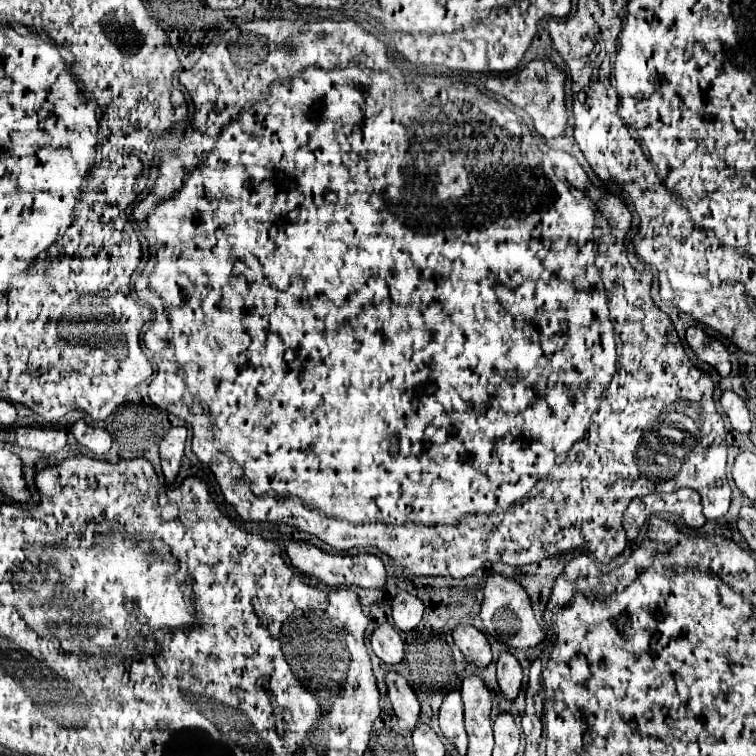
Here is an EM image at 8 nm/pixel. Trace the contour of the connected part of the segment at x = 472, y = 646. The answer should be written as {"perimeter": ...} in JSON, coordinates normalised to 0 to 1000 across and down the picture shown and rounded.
{"perimeter":[[[606,827],[598,837],[601,851],[608,856],[608,861],[632,882],[643,882],[651,874],[648,851],[643,837],[624,827]]]}

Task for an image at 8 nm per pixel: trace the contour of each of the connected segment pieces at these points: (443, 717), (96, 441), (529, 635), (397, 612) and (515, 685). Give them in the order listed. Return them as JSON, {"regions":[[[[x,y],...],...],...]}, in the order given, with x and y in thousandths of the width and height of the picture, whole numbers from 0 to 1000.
{"regions":[[[[595,911],[582,933],[582,964],[585,972],[590,972],[608,999],[616,999],[619,975],[614,960],[614,930],[606,911]]],[[[111,557],[106,560],[98,560],[95,562],[95,573],[101,578],[101,583],[111,591],[116,591],[119,597],[130,599],[130,602],[138,602],[146,597],[146,586],[148,586],[148,578],[140,567],[132,567],[132,565],[119,565],[114,562]]],[[[648,755],[646,766],[643,766],[635,816],[638,816],[638,824],[643,827],[643,837],[659,848],[672,851],[675,856],[696,858],[696,856],[712,853],[720,845],[720,832],[712,827],[712,821],[706,816],[696,779],[690,774],[685,774],[680,766],[672,766],[656,755]]],[[[537,782],[524,784],[519,795],[519,816],[521,827],[529,835],[545,835],[558,821],[558,813],[561,813],[561,798],[553,790]]],[[[664,861],[659,874],[656,874],[656,882],[659,882],[661,914],[672,925],[680,925],[688,917],[688,909],[690,909],[690,882],[688,882],[685,869],[675,861]]]]}

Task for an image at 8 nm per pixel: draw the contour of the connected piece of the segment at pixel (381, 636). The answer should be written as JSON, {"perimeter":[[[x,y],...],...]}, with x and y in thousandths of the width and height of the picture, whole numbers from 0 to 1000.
{"perimeter":[[[503,827],[489,843],[495,864],[513,880],[524,880],[534,872],[534,851],[529,837],[519,827]]]}

